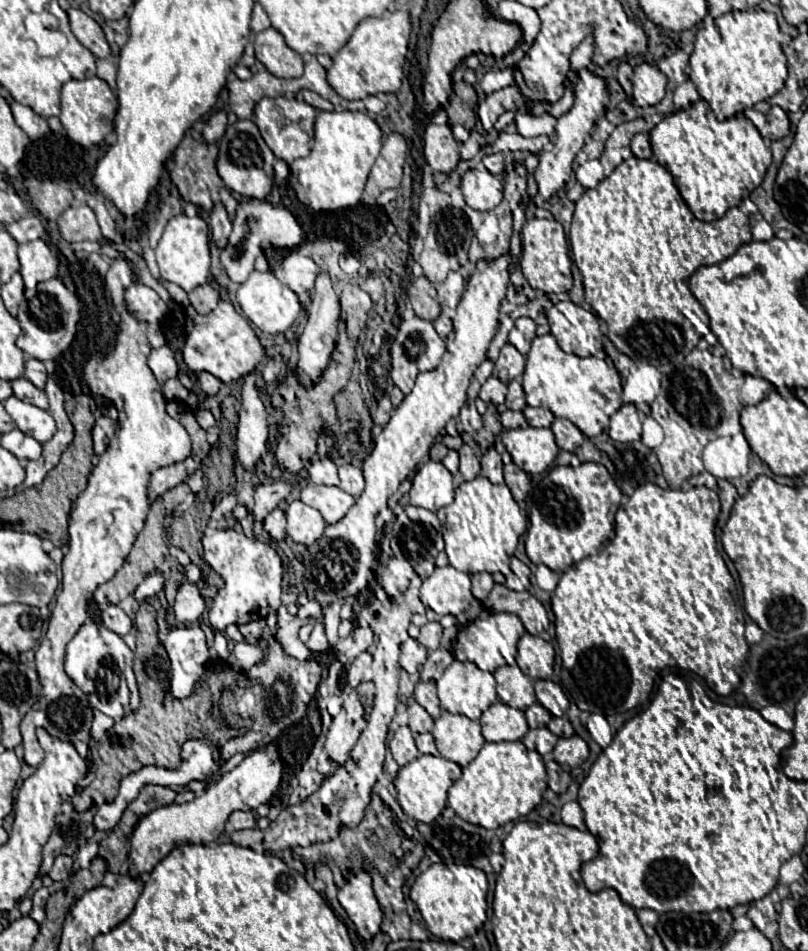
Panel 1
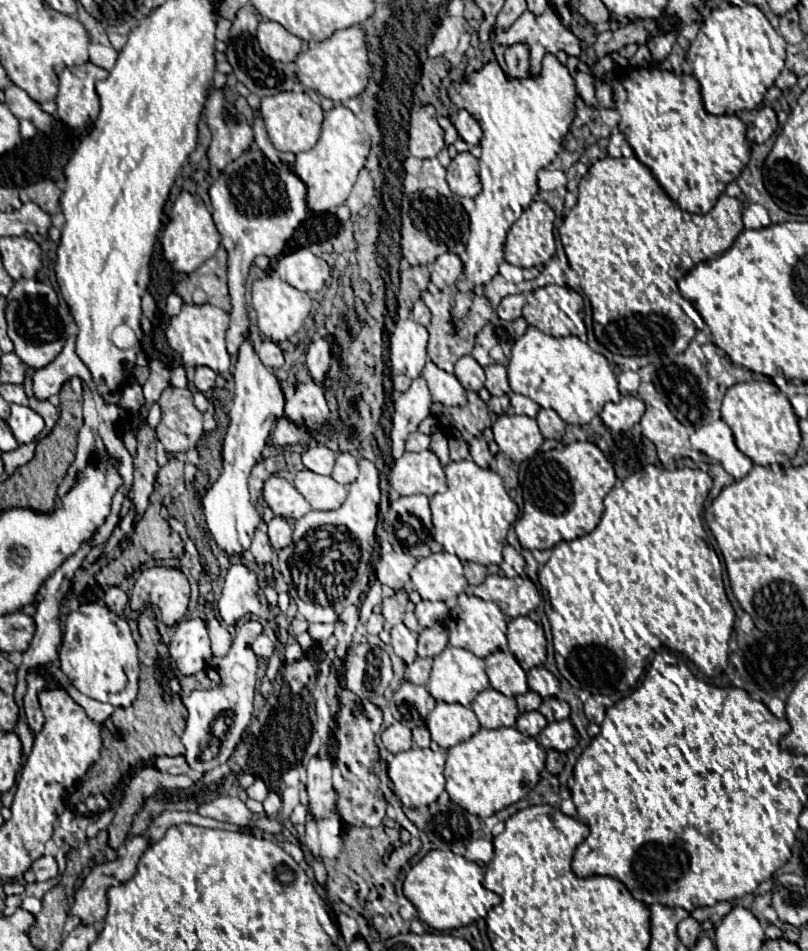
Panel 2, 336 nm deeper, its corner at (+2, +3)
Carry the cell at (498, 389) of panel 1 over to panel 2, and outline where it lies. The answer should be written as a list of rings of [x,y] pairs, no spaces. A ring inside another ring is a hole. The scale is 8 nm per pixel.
[[[465,355],[457,361],[455,377],[467,391],[479,391],[483,389],[483,383],[485,383],[485,371],[471,355]]]

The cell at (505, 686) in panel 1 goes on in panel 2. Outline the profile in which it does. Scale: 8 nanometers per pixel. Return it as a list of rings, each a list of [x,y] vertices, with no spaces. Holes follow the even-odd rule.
[[[503,651],[491,653],[489,657],[485,657],[485,665],[487,665],[485,671],[489,683],[495,691],[507,697],[517,697],[529,691],[527,675],[511,653],[503,653]]]

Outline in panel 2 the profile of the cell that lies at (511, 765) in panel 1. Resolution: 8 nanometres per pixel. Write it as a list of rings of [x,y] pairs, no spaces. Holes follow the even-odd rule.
[[[513,727],[493,731],[479,729],[469,741],[447,751],[445,789],[451,801],[465,811],[479,817],[491,817],[523,799],[537,785],[539,775],[545,769],[545,755],[545,749],[533,737],[523,735]]]

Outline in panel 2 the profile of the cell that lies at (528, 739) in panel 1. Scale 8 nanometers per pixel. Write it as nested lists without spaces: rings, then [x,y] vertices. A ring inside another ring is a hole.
[[[531,711],[531,713],[522,713],[517,719],[516,728],[525,735],[537,737],[539,731],[543,731],[543,727],[547,727],[545,717],[539,711]]]

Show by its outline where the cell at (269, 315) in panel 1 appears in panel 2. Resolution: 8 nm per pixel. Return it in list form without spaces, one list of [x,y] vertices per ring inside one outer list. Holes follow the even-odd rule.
[[[263,277],[263,279],[253,281],[251,297],[253,297],[253,309],[257,313],[257,327],[261,329],[265,337],[269,337],[275,343],[291,337],[297,329],[301,329],[303,321],[307,319],[311,311],[311,297],[307,293],[275,277]]]

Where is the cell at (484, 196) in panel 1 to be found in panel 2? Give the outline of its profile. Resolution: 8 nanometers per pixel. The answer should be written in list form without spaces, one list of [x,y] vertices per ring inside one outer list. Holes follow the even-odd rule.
[[[459,153],[447,167],[447,183],[459,197],[479,195],[479,161],[471,153]]]

